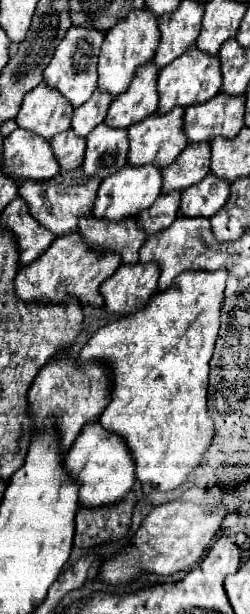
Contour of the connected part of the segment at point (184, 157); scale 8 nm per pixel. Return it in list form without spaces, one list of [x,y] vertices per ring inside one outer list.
[[[210,144],[184,148],[174,164],[162,170],[162,192],[182,192],[198,184],[210,172]]]

